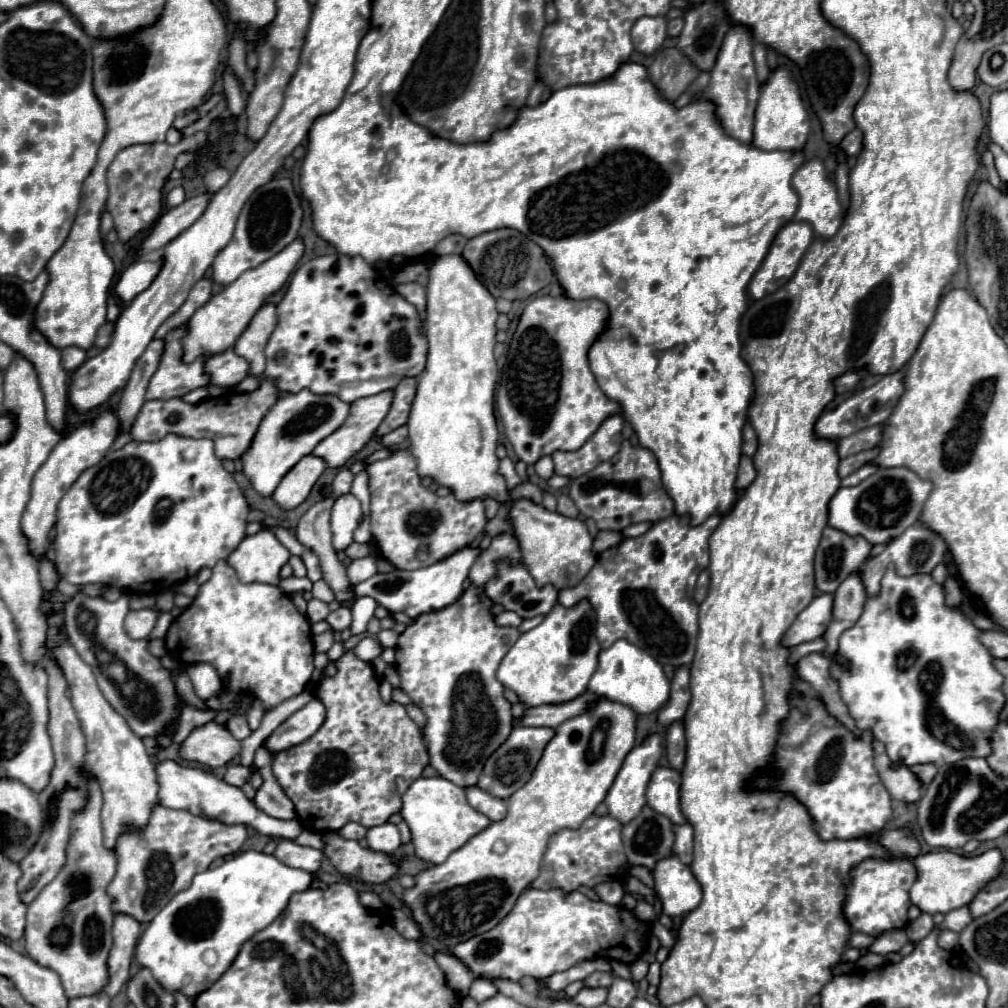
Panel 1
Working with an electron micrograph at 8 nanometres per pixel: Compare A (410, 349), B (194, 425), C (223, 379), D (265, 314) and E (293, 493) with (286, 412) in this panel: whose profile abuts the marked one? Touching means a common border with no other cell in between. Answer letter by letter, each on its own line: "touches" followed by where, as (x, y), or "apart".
A: touches (318, 394)
B: touches (260, 423)
C: apart
D: apart
E: touches (289, 470)

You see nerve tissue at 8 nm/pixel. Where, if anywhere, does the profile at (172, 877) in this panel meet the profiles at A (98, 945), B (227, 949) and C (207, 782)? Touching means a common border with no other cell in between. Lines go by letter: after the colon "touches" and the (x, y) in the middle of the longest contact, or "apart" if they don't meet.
A: touches (110, 882)
B: touches (190, 883)
C: touches (202, 816)

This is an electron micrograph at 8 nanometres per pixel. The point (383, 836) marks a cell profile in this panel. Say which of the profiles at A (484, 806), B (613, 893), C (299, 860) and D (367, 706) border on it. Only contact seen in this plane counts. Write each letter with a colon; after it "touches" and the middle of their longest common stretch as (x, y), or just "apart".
A: apart
B: apart
C: apart
D: touches (377, 824)

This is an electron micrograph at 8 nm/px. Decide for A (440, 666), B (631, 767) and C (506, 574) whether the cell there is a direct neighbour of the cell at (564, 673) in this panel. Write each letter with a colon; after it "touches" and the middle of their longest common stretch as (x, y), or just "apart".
A: touches (501, 660)
B: apart
C: touches (550, 607)

